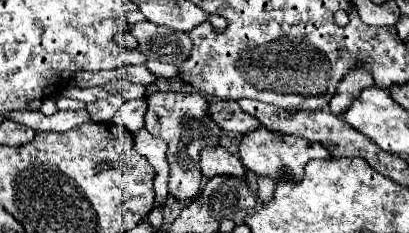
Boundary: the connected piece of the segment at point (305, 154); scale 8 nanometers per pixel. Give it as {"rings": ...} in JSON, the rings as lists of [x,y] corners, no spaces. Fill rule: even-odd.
{"rings":[[[260,126],[256,132],[250,132],[250,134],[246,134],[242,138],[242,142],[240,142],[240,158],[242,158],[242,164],[248,170],[252,170],[254,174],[258,174],[258,176],[268,176],[272,180],[286,178],[290,182],[300,182],[304,178],[304,166],[308,164],[308,160],[312,160],[312,158],[328,160],[330,154],[318,142],[310,142],[306,138],[300,138],[300,136],[276,134],[276,132],[266,130],[264,126]]]}

